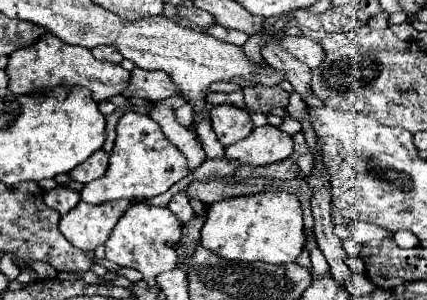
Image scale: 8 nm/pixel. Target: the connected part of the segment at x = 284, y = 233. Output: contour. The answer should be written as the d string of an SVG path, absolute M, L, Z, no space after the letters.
M270 191L248 197L234 197L216 201L208 207L206 223L202 227L200 245L216 253L218 257L226 257L230 261L264 261L264 263L290 263L294 261L306 243L304 225L302 225L302 209L298 197L286 191Z

